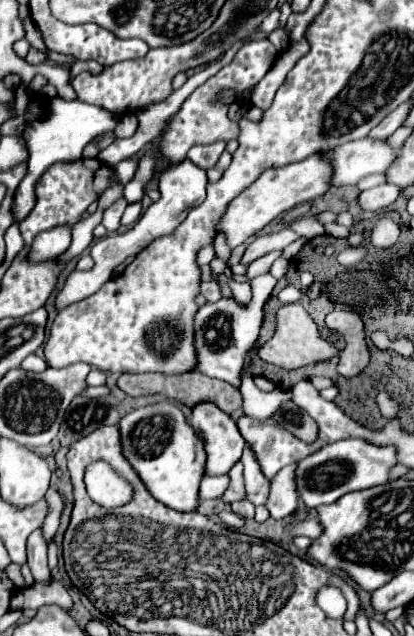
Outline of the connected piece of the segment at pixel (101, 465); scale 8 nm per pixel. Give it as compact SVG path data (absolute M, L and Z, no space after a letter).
M96 461L87 467L84 483L89 497L99 505L117 507L131 499L131 485L105 461Z

